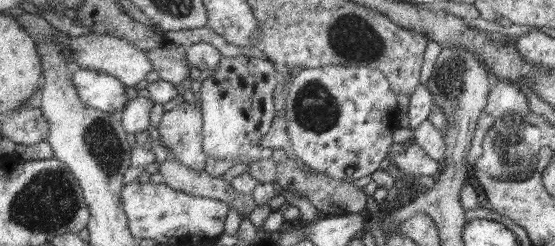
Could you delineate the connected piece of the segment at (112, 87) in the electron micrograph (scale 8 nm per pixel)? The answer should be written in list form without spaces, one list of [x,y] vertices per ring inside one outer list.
[[[76,67],[73,78],[77,93],[86,106],[107,113],[120,113],[125,108],[128,102],[124,92],[125,83],[114,75]]]

